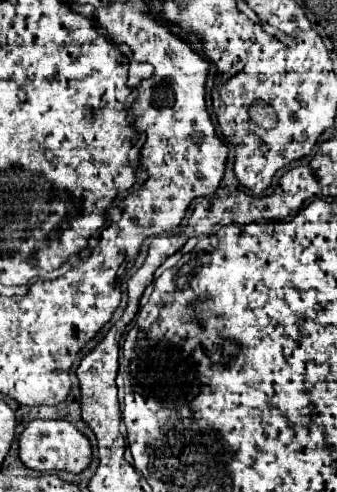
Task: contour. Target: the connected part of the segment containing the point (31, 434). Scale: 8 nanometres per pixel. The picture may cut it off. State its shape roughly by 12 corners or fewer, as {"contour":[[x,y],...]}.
{"contour":[[31,420],[19,436],[27,468],[83,472],[91,444],[67,420]]}

